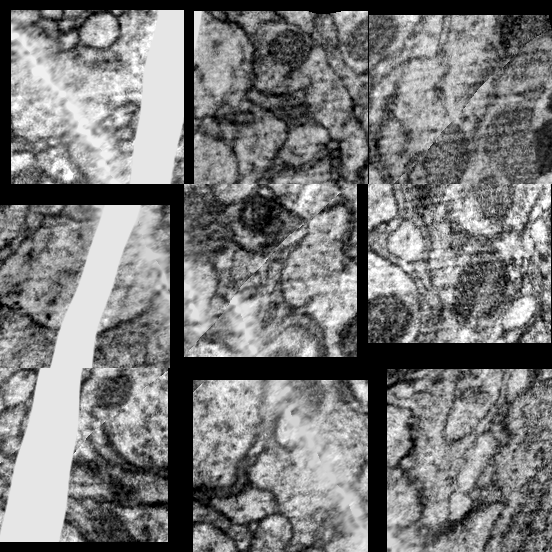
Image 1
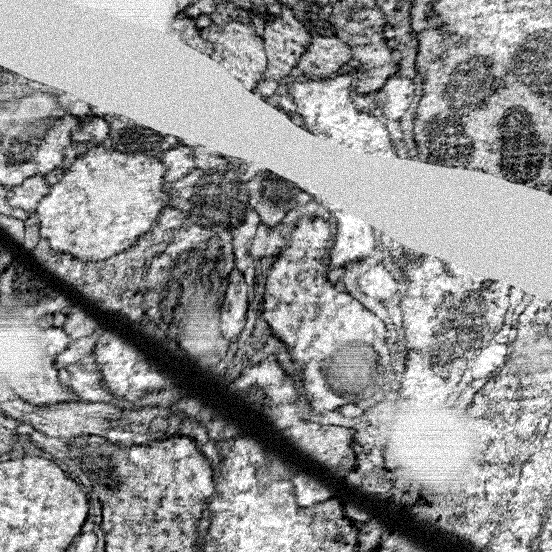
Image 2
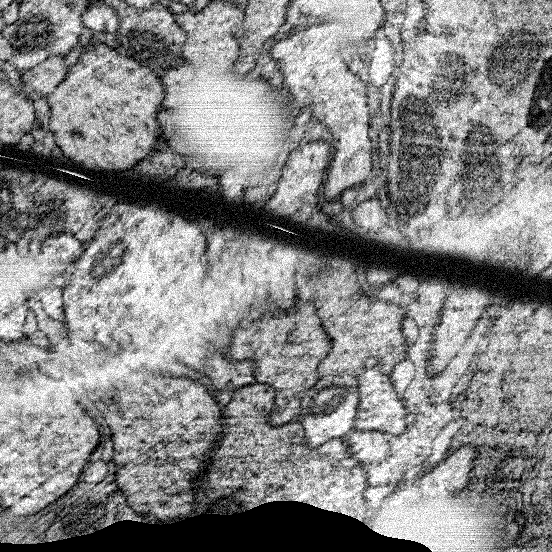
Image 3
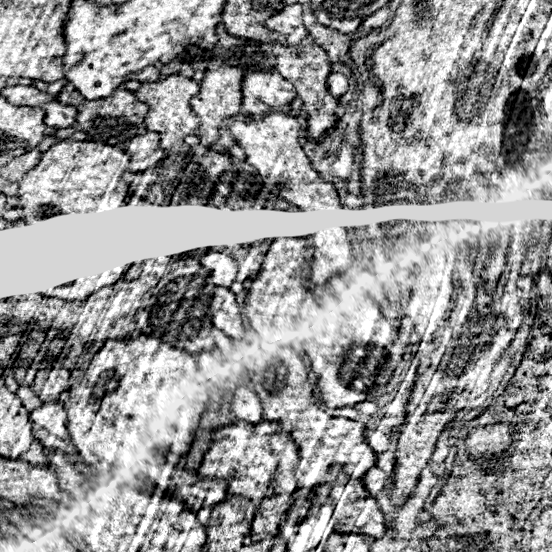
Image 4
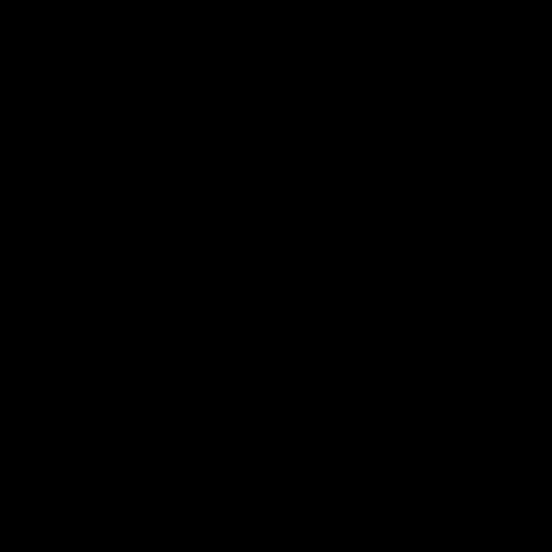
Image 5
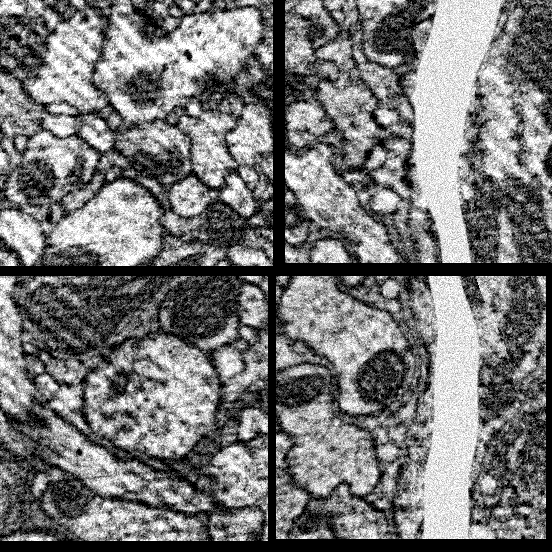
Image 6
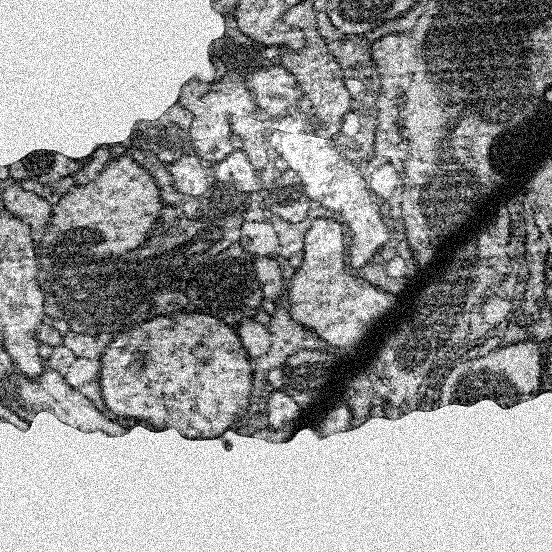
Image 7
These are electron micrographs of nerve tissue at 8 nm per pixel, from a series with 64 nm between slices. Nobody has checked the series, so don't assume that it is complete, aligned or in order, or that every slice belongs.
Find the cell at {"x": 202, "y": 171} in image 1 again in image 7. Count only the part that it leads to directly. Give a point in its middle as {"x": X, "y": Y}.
{"x": 212, "y": 138}

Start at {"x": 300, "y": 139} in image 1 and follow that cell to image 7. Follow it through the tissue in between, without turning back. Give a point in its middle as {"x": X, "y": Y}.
{"x": 275, "y": 88}

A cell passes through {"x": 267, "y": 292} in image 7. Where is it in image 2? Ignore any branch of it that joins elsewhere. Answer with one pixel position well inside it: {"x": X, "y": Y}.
{"x": 234, "y": 310}

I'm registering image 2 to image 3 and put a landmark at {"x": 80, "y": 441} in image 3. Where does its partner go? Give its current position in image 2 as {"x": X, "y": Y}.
{"x": 68, "y": 512}

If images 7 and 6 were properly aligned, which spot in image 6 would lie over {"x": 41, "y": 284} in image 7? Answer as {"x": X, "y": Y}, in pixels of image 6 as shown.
{"x": 20, "y": 306}

